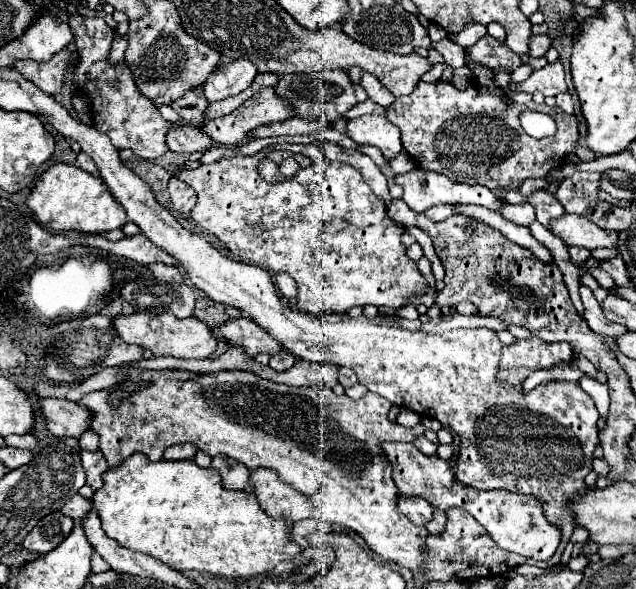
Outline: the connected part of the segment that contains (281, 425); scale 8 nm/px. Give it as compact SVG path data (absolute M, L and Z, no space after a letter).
M131 366L127 370L125 384L131 382L141 390L135 390L127 398L121 398L119 406L111 406L107 390L88 393L79 401L79 404L87 406L93 412L91 428L99 436L99 448L109 468L121 466L125 458L135 452L143 452L151 460L161 460L167 446L173 446L177 442L191 442L209 456L231 456L245 464L249 470L261 466L275 470L283 482L305 494L309 502L321 510L321 516L325 520L355 530L379 556L399 562L409 570L421 568L419 548L421 542L425 542L427 530L425 526L413 524L403 512L399 512L397 486L391 478L391 462L385 460L381 444L397 440L415 442L415 438L419 438L425 430L423 426L403 428L397 422L391 422L389 410L393 404L387 398L375 392L367 392L363 398L353 400L347 394L337 396L331 388L323 388L321 408L321 400L315 388L275 384L257 374L241 370L201 374L197 376L197 380L187 380L187 370L147 370Z

